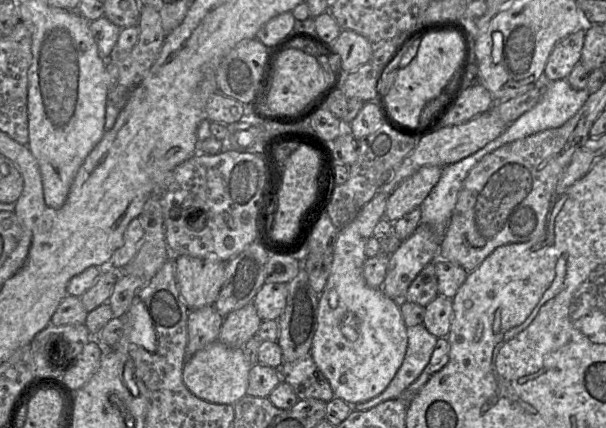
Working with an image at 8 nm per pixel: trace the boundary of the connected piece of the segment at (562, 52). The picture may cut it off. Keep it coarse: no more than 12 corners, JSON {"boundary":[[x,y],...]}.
{"boundary":[[583,24],[555,45],[543,81],[568,78],[580,63]]}

